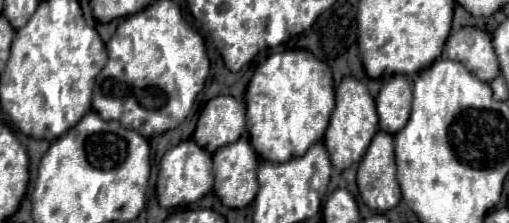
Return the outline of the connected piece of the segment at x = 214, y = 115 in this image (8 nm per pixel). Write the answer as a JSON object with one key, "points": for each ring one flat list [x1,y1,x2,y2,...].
{"points":[[216,96,200,112,194,130,194,142,200,144,206,152,214,154,218,148,236,142,244,126,244,102,238,102,232,96]]}

